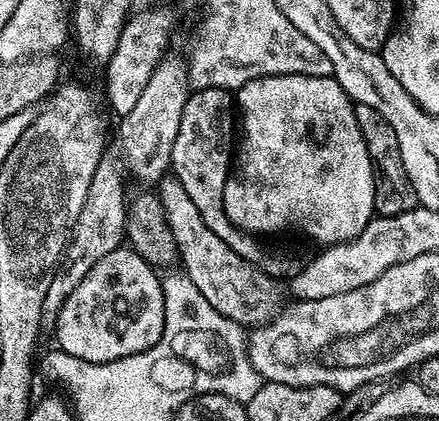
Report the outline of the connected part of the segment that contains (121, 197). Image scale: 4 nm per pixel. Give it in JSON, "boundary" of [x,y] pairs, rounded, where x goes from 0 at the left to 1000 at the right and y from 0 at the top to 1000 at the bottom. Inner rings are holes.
{"boundary":[[[376,135],[351,164],[342,192],[333,192],[333,211],[314,221],[314,242],[305,247],[305,259],[296,268],[271,276],[273,304],[264,311],[264,340],[273,347],[276,378],[253,378],[239,373],[230,378],[223,401],[214,401],[214,420],[205,420],[205,449],[196,458],[196,477],[187,477],[187,506],[178,506],[178,525],[164,546],[164,565],[155,572],[155,587],[146,594],[146,606],[137,615],[137,627],[128,634],[123,658],[114,658],[114,679],[105,684],[105,705],[96,713],[96,779],[125,779],[132,743],[141,743],[141,724],[150,720],[150,705],[187,677],[187,658],[241,610],[241,601],[260,601],[285,575],[287,561],[282,537],[292,513],[294,456],[282,456],[282,397],[312,425],[319,439],[355,439],[376,423],[392,382],[392,356],[396,354],[396,325],[405,325],[405,297],[415,283],[415,259],[424,249],[433,223],[433,178],[399,150],[390,135]]]}

